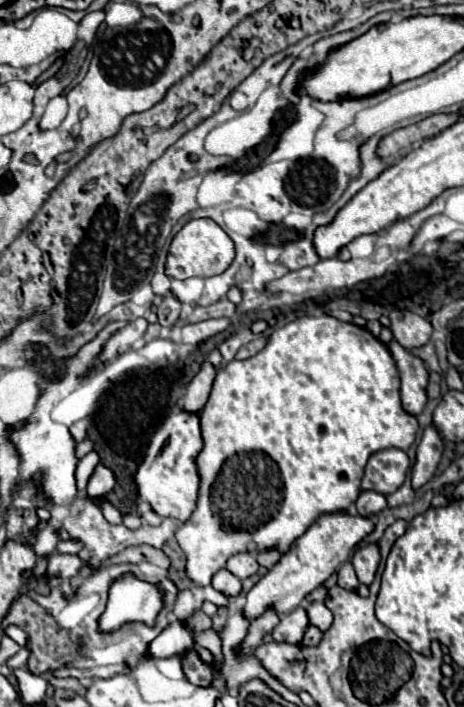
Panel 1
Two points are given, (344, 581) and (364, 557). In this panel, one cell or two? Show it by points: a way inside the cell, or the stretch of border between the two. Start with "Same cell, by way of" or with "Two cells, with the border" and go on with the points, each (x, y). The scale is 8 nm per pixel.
Two cells, with the border (350, 561), (353, 565), (353, 568), (355, 569), (355, 574), (357, 575), (357, 578), (359, 579), (360, 583)

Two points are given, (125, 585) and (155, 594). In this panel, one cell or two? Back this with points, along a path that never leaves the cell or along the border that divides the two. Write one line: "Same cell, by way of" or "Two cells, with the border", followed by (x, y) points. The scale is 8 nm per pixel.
Same cell, by way of (140, 593)

